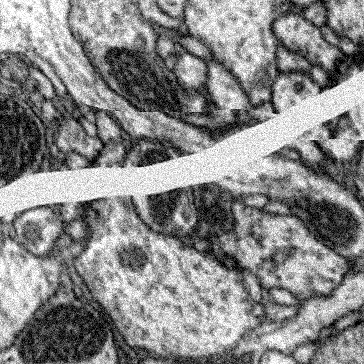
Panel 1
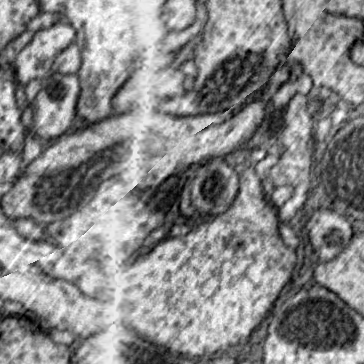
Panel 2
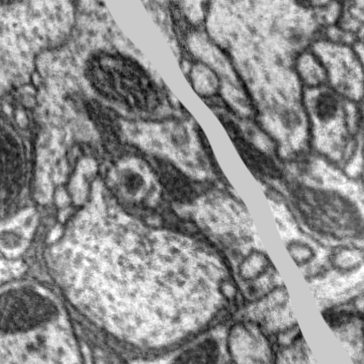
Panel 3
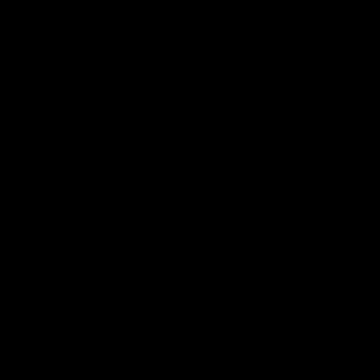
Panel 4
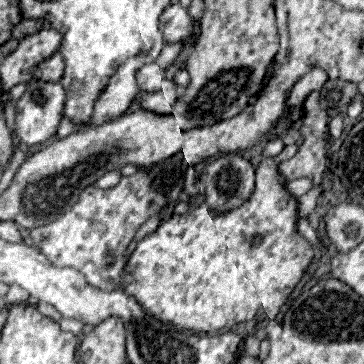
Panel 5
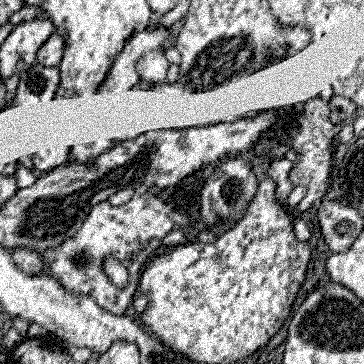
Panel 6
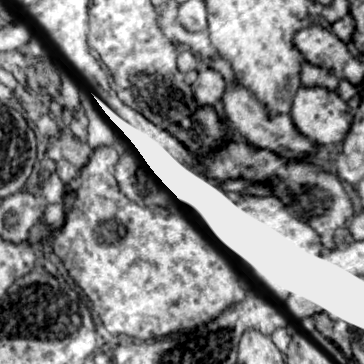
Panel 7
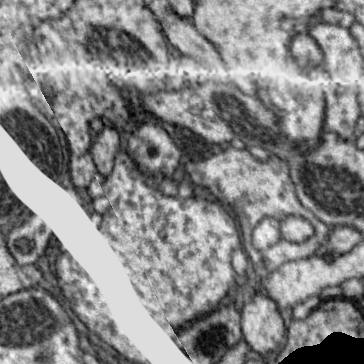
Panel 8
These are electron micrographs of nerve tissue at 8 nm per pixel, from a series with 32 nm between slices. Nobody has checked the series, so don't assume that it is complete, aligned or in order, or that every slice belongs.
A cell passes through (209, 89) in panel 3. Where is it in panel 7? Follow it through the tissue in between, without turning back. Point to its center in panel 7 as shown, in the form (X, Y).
(209, 89)

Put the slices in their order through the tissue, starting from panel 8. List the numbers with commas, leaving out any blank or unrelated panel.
8, 3, 6, 2, 5, 1, 7

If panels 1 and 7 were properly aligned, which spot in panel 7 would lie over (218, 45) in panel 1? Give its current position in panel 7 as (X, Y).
(239, 58)

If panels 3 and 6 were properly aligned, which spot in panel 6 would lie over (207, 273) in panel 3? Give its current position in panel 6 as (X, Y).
(161, 286)

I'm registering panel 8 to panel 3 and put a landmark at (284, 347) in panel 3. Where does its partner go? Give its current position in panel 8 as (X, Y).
(298, 322)

